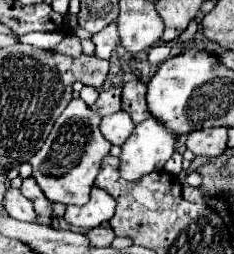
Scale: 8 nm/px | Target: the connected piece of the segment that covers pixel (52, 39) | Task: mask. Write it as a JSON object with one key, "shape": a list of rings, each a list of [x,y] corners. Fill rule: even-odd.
{"shape":[[[34,32],[16,37],[19,42],[31,44],[46,50],[53,50],[63,39],[64,35],[61,33],[40,33]]]}

